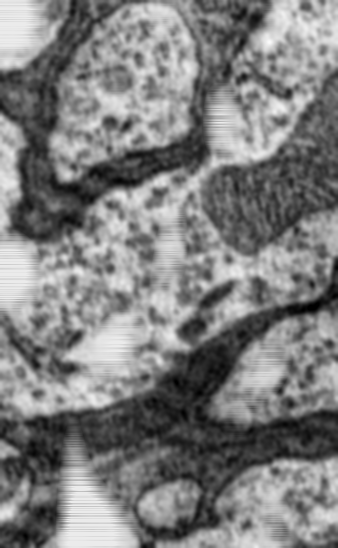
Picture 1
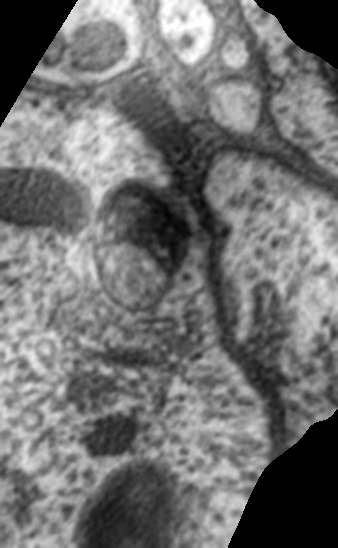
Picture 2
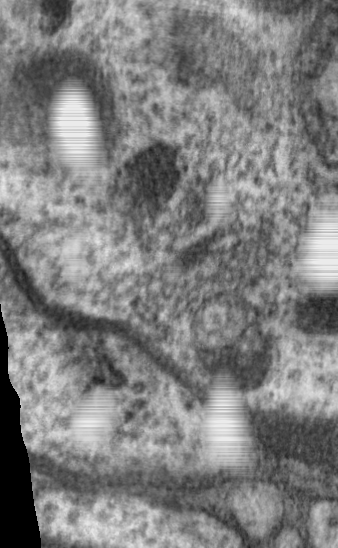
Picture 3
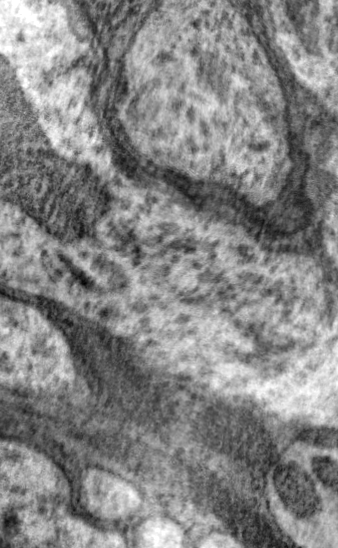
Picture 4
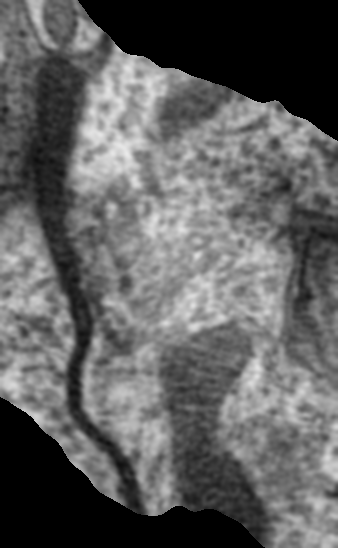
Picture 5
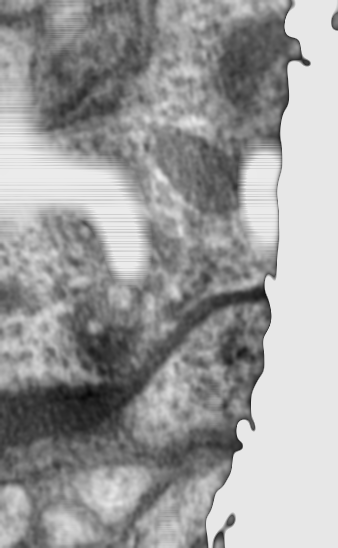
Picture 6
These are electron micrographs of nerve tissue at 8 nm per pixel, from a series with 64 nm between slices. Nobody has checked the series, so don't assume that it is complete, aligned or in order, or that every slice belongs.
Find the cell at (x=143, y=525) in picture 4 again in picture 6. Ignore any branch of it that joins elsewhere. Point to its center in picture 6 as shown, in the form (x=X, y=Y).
(x=66, y=530)

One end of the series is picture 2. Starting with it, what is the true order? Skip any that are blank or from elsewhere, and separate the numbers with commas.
2, 3, 6, 5, 1, 4

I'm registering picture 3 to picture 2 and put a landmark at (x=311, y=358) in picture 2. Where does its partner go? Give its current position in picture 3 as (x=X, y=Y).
(x=39, y=358)

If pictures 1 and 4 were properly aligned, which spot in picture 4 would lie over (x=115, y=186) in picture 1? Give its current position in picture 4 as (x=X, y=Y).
(x=214, y=200)

